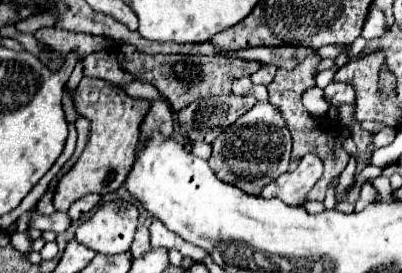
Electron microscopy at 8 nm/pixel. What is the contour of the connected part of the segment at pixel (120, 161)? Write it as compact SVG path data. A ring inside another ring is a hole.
M84 76L80 80L74 104L76 112L84 114L90 120L90 136L78 162L70 168L68 174L64 174L64 178L56 186L54 206L60 212L66 212L78 198L86 196L88 192L102 196L124 184L136 160L140 124L150 108L150 100L132 98L124 92L124 88L90 76Z

